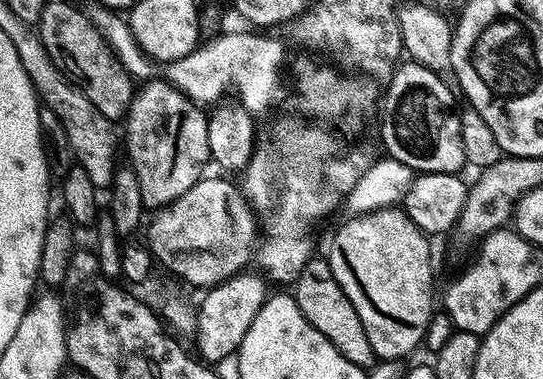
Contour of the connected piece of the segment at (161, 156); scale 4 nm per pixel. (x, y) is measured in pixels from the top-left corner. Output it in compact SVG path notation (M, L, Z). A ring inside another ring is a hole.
M146 80L137 87L134 99L130 102L130 111L126 113L126 140L124 136L124 154L130 157L129 169L133 170L140 184L140 200L147 211L153 212L172 204L192 184L196 184L207 173L206 165L211 165L208 144L207 111L199 103L192 101L187 94L181 94L170 82L165 80Z

